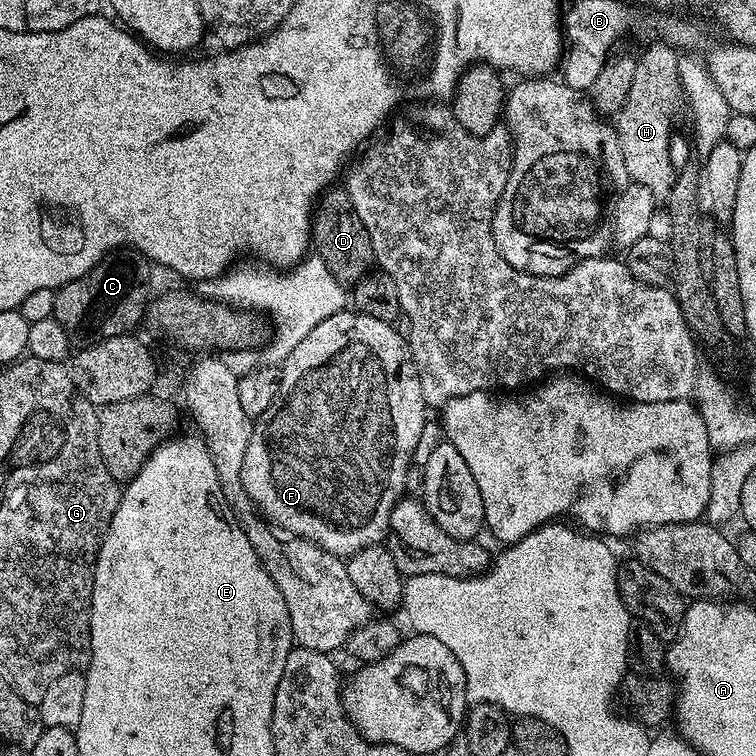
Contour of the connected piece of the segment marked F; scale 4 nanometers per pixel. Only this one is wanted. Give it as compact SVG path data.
M345 310L334 314L330 318L326 318L322 322L318 322L318 326L314 326L314 330L310 330L310 334L306 334L306 338L302 338L302 342L298 342L298 346L294 346L292 353L282 362L282 367L279 369L280 385L278 386L278 394L274 398L274 402L270 402L268 409L261 416L255 417L252 425L252 433L250 434L250 446L246 446L246 458L242 458L242 486L246 486L246 494L250 494L250 498L254 501L256 507L260 509L260 515L277 529L285 528L285 530L280 530L283 530L288 536L298 536L301 540L314 542L322 550L326 550L330 554L341 558L350 557L355 552L371 544L381 543L389 535L388 524L390 522L391 512L394 510L395 504L405 495L404 483L408 480L408 467L411 466L412 455L415 454L416 447L419 446L420 439L424 436L424 411L426 411L426 405L422 398L422 386L418 378L418 370L416 369L416 363L412 357L412 350L408 346L405 333L401 329L399 332L395 328L396 326L395 323L387 320L379 320L378 318L370 318L364 312L357 312L355 310Z

